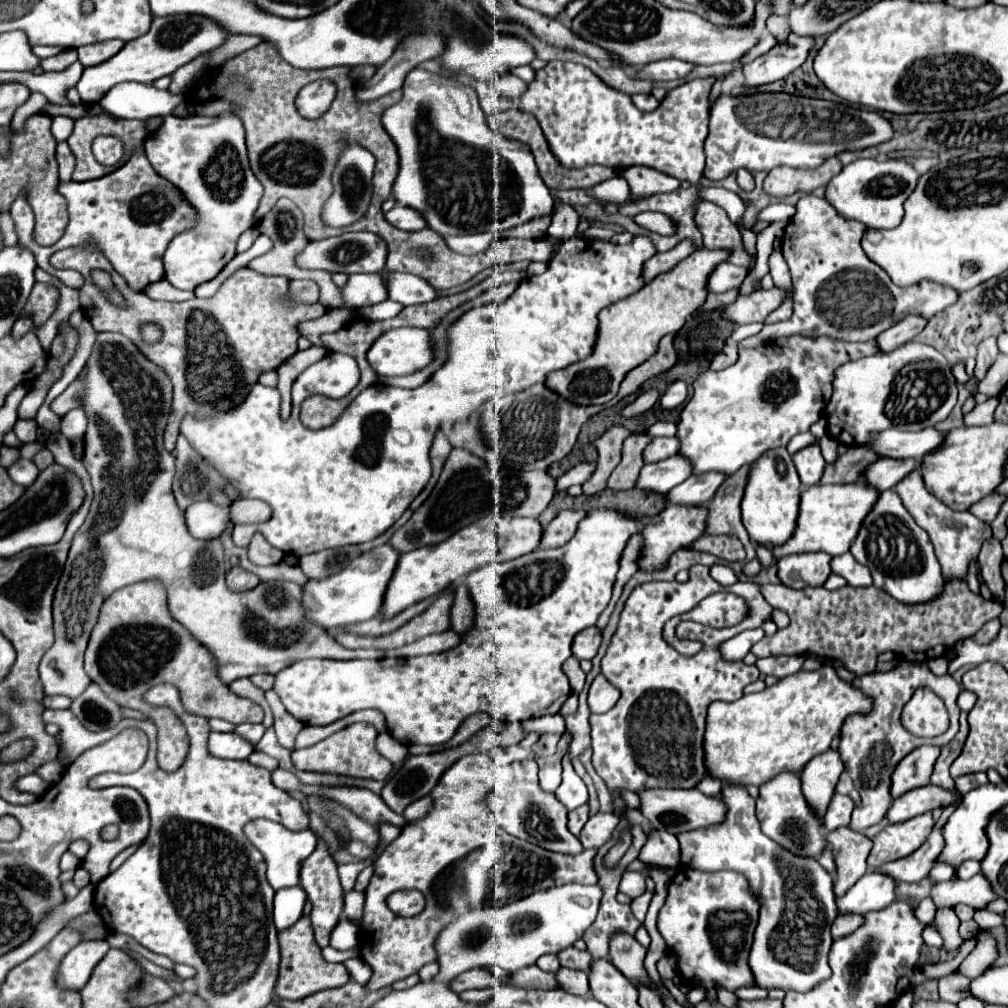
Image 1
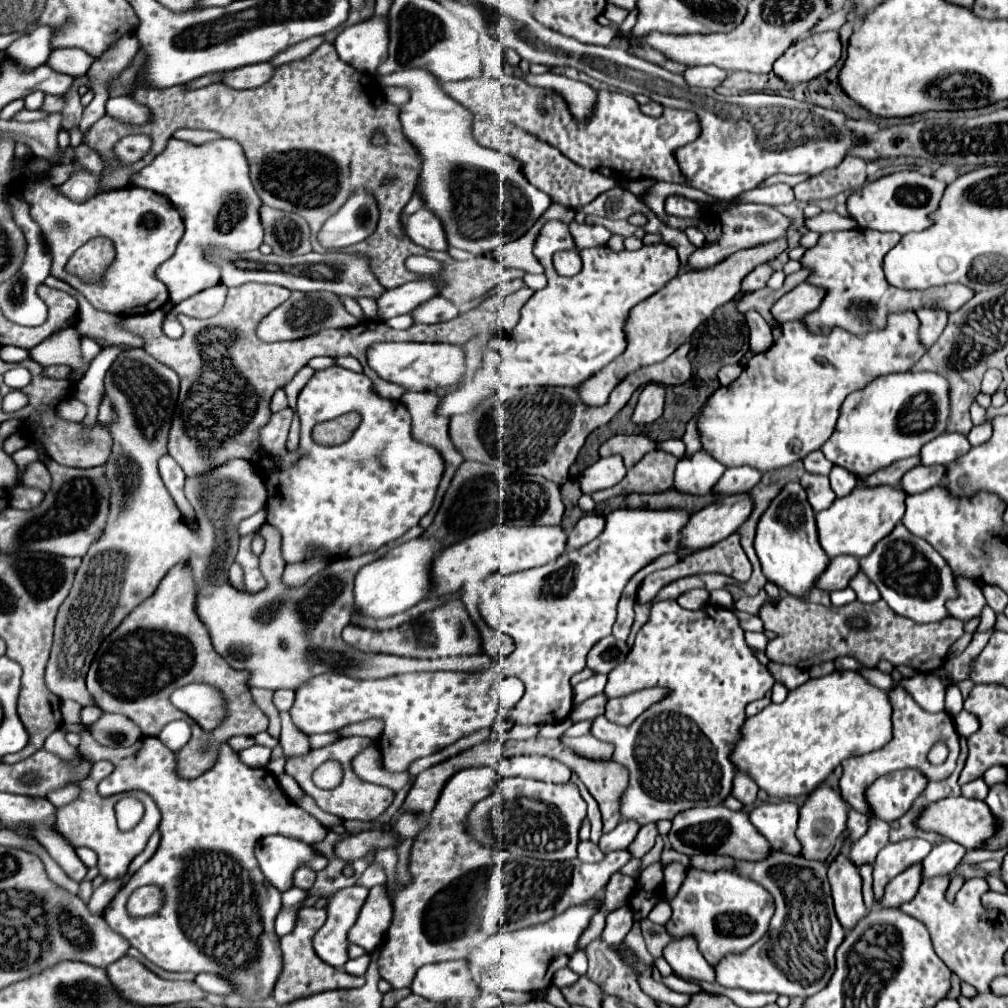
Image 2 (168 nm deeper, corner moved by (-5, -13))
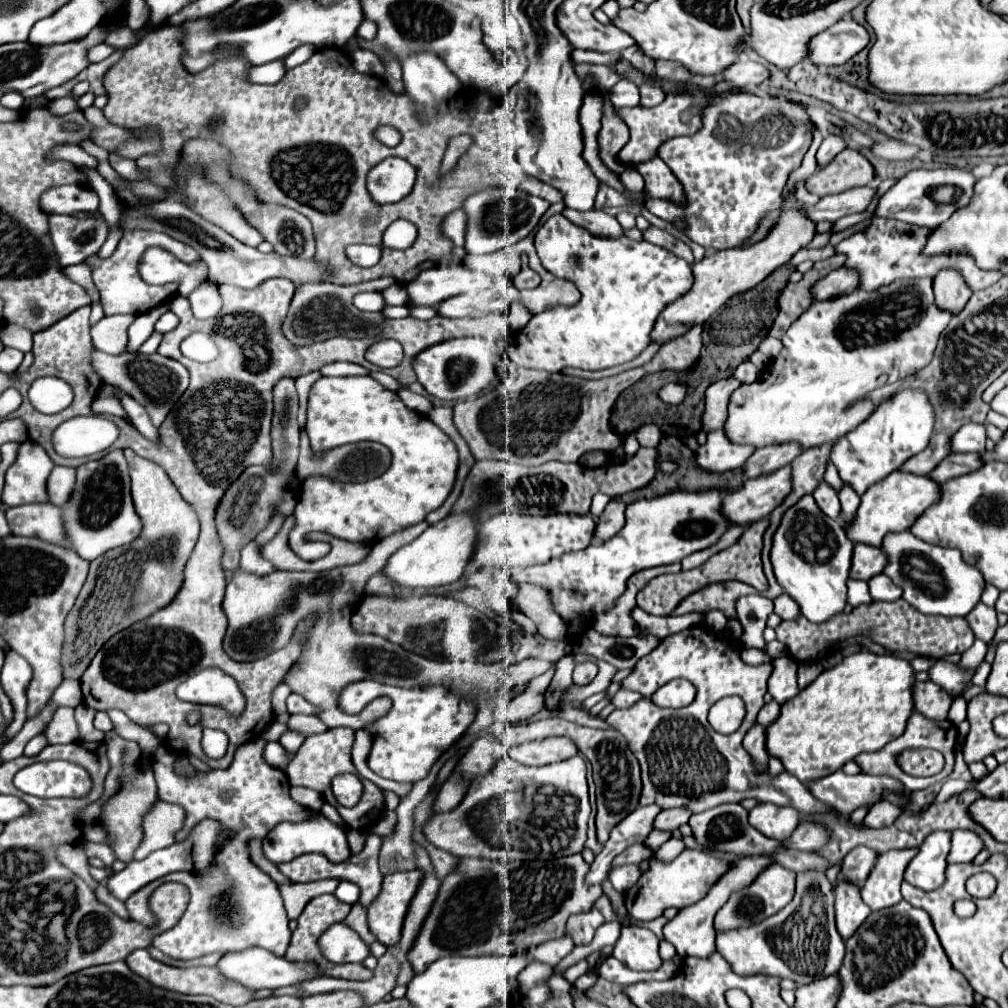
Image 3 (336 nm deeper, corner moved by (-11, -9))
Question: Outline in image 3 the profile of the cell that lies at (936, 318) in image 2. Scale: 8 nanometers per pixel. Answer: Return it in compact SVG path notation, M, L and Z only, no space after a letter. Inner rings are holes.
M944 270L934 278L934 296L938 308L958 314L966 306L972 292L968 290L968 286L964 286L964 280L960 280L958 272Z

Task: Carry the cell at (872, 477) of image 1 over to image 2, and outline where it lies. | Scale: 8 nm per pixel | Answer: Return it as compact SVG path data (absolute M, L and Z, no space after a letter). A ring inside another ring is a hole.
M916 466L902 478L902 488L910 494L938 486L946 476L946 466Z

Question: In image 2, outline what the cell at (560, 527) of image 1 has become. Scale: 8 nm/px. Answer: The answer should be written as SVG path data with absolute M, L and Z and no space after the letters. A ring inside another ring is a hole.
M598 514L582 516L580 522L574 526L574 530L568 536L568 548L580 548L580 546L592 542L594 538L600 536L604 524L606 524L604 516L598 516Z

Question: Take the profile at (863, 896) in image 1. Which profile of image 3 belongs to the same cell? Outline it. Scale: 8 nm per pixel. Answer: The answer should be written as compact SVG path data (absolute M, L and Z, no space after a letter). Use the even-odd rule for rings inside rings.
M934 832L924 840L920 852L912 858L904 872L904 880L922 890L936 890L944 884L944 868L948 856L950 832Z

